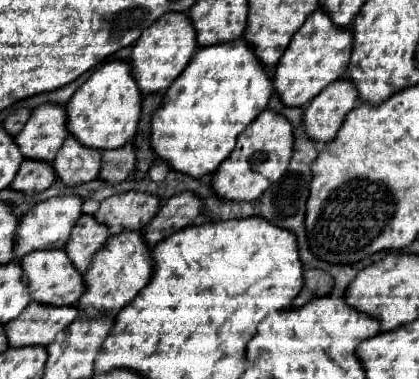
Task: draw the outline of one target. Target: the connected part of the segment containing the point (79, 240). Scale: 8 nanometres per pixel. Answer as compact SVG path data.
M85 214L77 220L77 226L73 228L73 234L65 246L65 250L67 250L69 258L73 258L73 264L77 266L77 270L87 272L93 256L105 244L107 238L109 238L109 226L99 222L95 216Z

